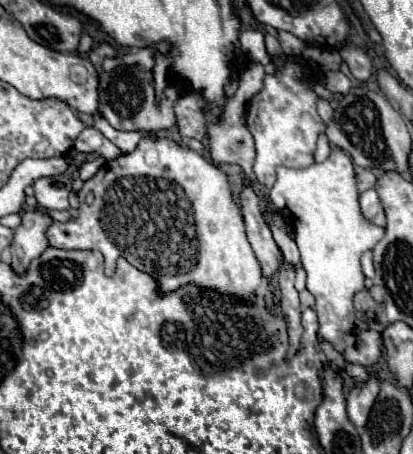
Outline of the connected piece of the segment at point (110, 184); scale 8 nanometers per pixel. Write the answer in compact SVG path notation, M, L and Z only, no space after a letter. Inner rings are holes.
M144 136L134 152L122 154L116 160L106 162L96 172L96 176L92 176L90 180L86 180L84 186L82 186L82 190L80 190L80 194L78 194L78 198L80 198L80 208L78 208L78 216L74 220L68 220L68 222L56 222L54 220L52 226L48 226L48 242L50 242L50 246L56 246L60 250L98 250L98 252L102 252L104 260L106 260L106 274L108 276L114 274L116 260L120 256L124 256L132 266L136 266L138 270L142 270L146 274L152 274L152 278L156 278L160 294L170 294L172 290L178 290L184 284L194 284L194 286L200 286L204 290L216 290L218 294L236 294L240 298L240 302L252 302L252 298L258 298L256 290L262 284L262 272L260 272L260 264L258 264L258 260L254 256L254 250L252 250L252 246L250 246L250 242L246 238L242 214L240 214L238 206L232 200L228 178L226 178L226 174L220 168L216 168L210 160L206 160L198 152L194 152L190 148L180 148L174 140L168 140L168 138L152 140L150 136ZM88 192L94 192L94 202L90 206L84 202L84 196Z

